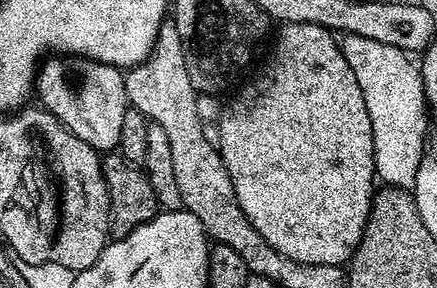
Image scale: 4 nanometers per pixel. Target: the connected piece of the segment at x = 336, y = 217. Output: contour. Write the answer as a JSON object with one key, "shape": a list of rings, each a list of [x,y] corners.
{"shape":[[[287,22],[277,27],[278,35],[274,38],[274,51],[266,58],[262,71],[254,78],[251,86],[246,86],[239,96],[238,102],[229,103],[228,113],[216,123],[216,145],[222,152],[228,176],[232,180],[232,188],[236,192],[236,200],[248,216],[252,228],[276,248],[284,256],[304,264],[332,264],[342,266],[349,263],[354,250],[360,244],[366,221],[370,215],[370,205],[376,193],[376,175],[374,173],[374,149],[372,148],[372,120],[368,116],[368,108],[364,104],[364,92],[360,92],[360,84],[356,84],[356,72],[348,68],[348,60],[344,60],[339,39],[331,31],[320,24],[307,22]]]}

